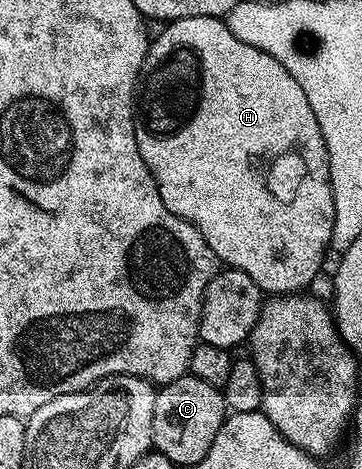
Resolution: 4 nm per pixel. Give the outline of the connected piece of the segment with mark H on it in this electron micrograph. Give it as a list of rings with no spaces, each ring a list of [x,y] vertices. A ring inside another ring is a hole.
[[[184,17],[183,19],[171,19],[165,24],[166,27],[158,36],[150,39],[150,48],[160,53],[170,51],[170,47],[179,47],[182,43],[190,43],[190,47],[198,50],[198,55],[202,55],[202,63],[206,63],[206,99],[202,99],[202,111],[198,111],[198,119],[178,135],[178,139],[146,139],[146,135],[141,135],[138,139],[140,157],[149,165],[152,177],[160,189],[160,201],[168,205],[176,217],[191,223],[196,230],[206,238],[206,243],[212,249],[219,264],[227,268],[243,271],[252,277],[252,281],[257,285],[259,291],[267,296],[292,295],[302,293],[306,287],[318,275],[318,270],[322,267],[322,258],[326,251],[331,250],[330,238],[332,237],[332,225],[334,224],[334,198],[332,197],[332,185],[330,184],[330,158],[324,137],[320,133],[320,125],[316,121],[316,113],[312,113],[312,105],[308,105],[308,97],[304,97],[304,89],[296,85],[296,77],[276,61],[268,53],[256,49],[252,45],[244,45],[232,29],[228,29],[225,18],[216,17]]]

